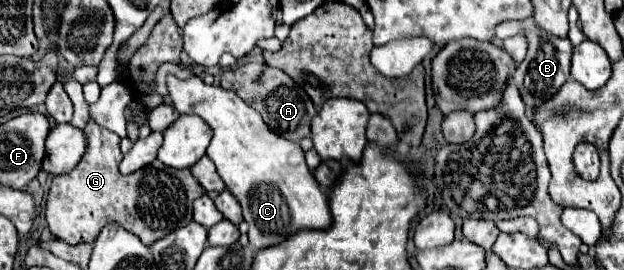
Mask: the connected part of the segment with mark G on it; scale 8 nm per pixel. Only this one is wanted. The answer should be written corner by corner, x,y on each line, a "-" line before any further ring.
93,119
85,127
89,139
87,151
79,165
65,175
55,175
47,195
47,225
57,239
71,245
93,241
105,223
115,221
127,231
151,245
167,233
193,221
193,201
205,193
189,169
173,169
155,159
153,165
131,175
119,173
121,149
119,135
97,125

